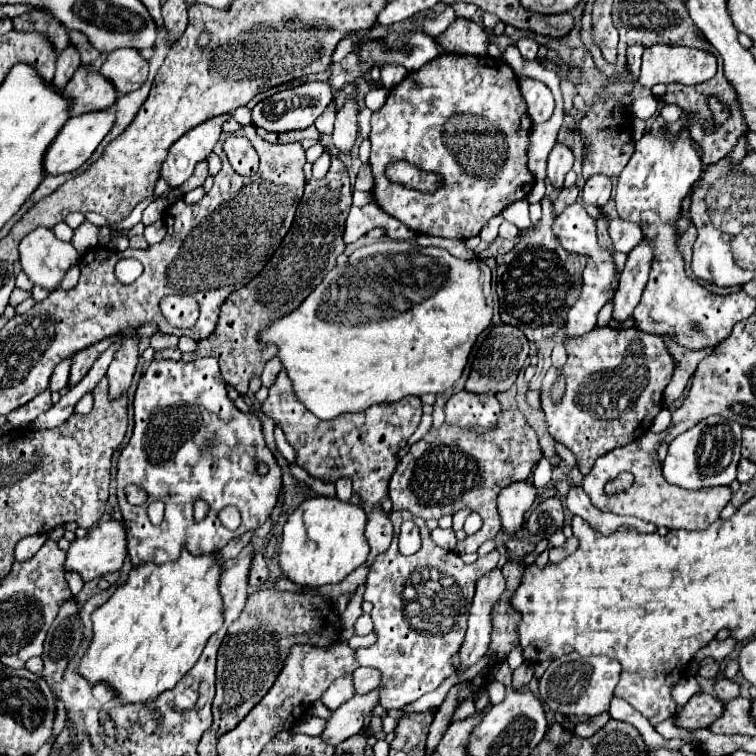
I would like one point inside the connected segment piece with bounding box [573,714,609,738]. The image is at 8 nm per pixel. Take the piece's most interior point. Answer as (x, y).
(586, 729)

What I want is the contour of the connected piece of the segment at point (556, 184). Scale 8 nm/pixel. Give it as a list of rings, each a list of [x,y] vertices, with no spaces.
[[[557,142],[555,148],[551,150],[549,154],[549,162],[547,162],[547,180],[551,182],[553,188],[563,188],[563,180],[565,180],[565,174],[573,168],[573,154],[571,150]]]

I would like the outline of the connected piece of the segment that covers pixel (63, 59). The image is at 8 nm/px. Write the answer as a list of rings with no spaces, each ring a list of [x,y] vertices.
[[[73,46],[65,48],[59,56],[57,56],[57,72],[53,78],[53,86],[61,86],[61,90],[65,88],[65,84],[69,82],[69,78],[73,76],[73,72],[79,68],[79,54]]]

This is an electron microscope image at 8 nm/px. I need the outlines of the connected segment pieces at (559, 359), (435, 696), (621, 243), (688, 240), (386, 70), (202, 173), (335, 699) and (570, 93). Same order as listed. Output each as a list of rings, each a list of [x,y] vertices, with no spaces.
[[[565,342],[555,344],[553,354],[551,354],[551,360],[553,360],[553,366],[555,366],[555,368],[563,368],[563,366],[565,366],[565,362],[567,362],[567,350],[565,350]]]
[[[451,674],[445,682],[441,682],[441,686],[439,686],[437,690],[429,692],[429,694],[421,696],[419,700],[415,700],[413,704],[405,706],[403,712],[425,712],[425,710],[429,710],[429,708],[437,708],[437,706],[441,706],[441,702],[445,700],[445,694],[447,694],[457,682],[461,682],[461,678],[457,678],[457,674]]]
[[[615,218],[609,222],[609,236],[613,240],[613,248],[619,252],[629,254],[641,240],[643,240],[643,232],[637,224]]]
[[[691,224],[679,238],[679,248],[681,248],[681,254],[685,256],[685,266],[689,266],[692,260],[693,244],[697,238],[697,232],[695,232],[695,226]]]
[[[384,65],[381,69],[380,81],[387,90],[391,90],[407,76],[408,71],[401,65]]]
[[[203,160],[203,162],[199,162],[197,166],[195,166],[195,170],[192,176],[185,182],[185,186],[181,186],[179,190],[183,192],[183,194],[187,194],[189,190],[193,190],[197,188],[197,186],[201,186],[208,177],[208,162],[207,160]]]
[[[341,676],[337,678],[321,696],[321,702],[329,708],[329,710],[337,710],[341,704],[345,704],[349,698],[353,696],[353,678]]]
[[[561,80],[561,92],[565,100],[565,112],[569,112],[573,108],[573,96],[577,94],[577,88],[569,80]]]

